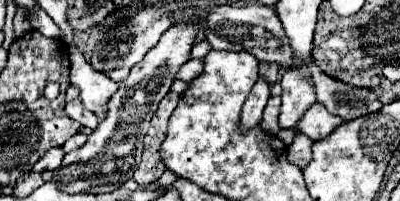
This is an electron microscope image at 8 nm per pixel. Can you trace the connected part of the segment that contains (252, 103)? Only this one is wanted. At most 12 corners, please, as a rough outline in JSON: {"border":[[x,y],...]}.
{"border":[[257,79],[241,111],[241,129],[261,121],[269,81]]}

